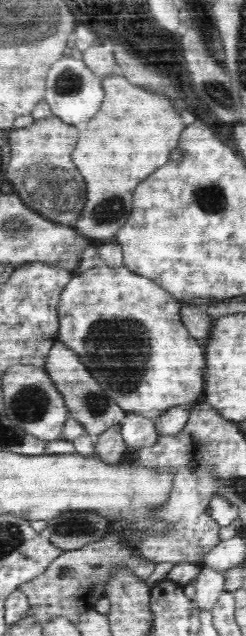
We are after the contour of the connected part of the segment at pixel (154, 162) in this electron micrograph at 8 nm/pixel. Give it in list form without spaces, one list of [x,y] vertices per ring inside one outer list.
[[[107,76],[102,82],[107,92],[105,100],[95,118],[89,120],[87,130],[79,136],[77,148],[73,150],[73,162],[87,182],[87,202],[75,228],[79,234],[97,240],[117,235],[133,208],[133,188],[155,172],[159,164],[169,160],[169,152],[175,150],[179,142],[179,132],[185,128],[181,114],[175,112],[165,96],[145,92],[129,84],[123,76]]]

